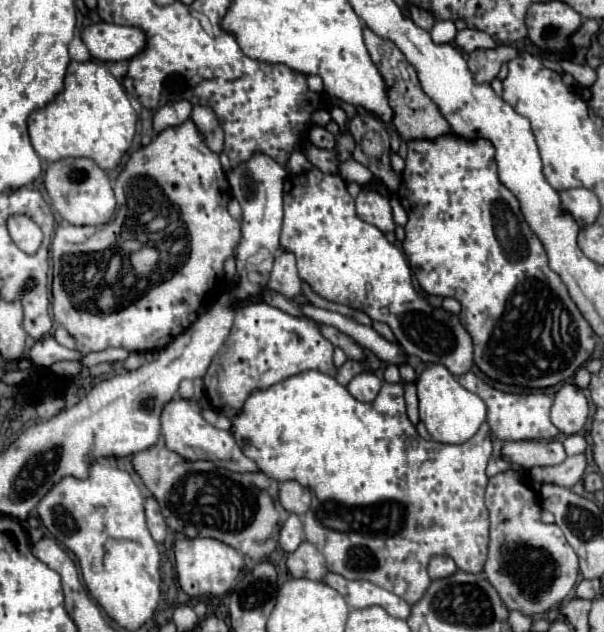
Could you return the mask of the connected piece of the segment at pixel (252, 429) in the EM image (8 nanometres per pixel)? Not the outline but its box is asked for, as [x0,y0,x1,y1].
[232,370,492,606]

